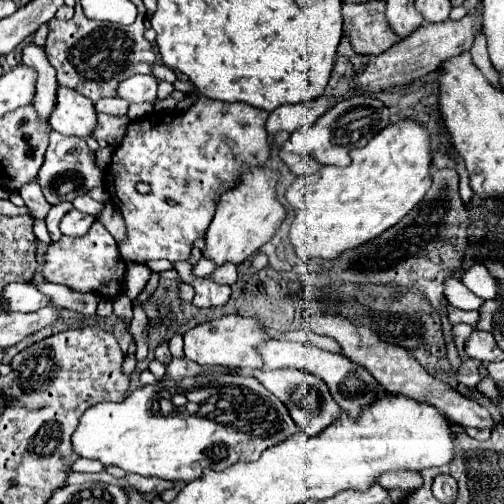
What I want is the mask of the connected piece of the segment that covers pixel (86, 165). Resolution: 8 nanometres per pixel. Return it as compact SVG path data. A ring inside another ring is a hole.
M50 132L50 144L48 152L44 156L44 164L38 172L38 182L42 186L44 198L50 204L60 204L60 202L72 202L76 196L86 194L94 186L104 184L104 172L98 170L94 164L94 152L86 146L82 138L68 138L58 132Z

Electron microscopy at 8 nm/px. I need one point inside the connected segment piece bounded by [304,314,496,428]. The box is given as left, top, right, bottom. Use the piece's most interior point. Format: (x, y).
(399, 372)

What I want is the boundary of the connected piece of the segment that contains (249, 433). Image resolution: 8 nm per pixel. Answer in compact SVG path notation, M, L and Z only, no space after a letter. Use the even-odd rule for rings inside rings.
M202 374L182 380L162 380L134 390L124 402L102 402L84 412L76 432L72 434L72 446L78 456L96 458L104 466L120 466L126 472L140 476L158 476L164 480L192 482L212 466L220 472L240 460L258 460L266 448L280 444L282 440L298 432L296 422L284 408L284 404L272 396L254 376L242 374ZM160 402L170 402L170 410L162 410Z

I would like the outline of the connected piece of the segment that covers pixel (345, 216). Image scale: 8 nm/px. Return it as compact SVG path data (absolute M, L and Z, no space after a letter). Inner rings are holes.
M400 120L386 126L378 132L364 148L350 152L352 162L346 168L320 166L312 176L300 176L286 192L286 198L296 208L296 220L290 228L290 240L298 250L298 256L304 260L312 258L336 258L340 252L356 248L384 230L400 222L414 206L424 198L432 184L432 150L430 150L430 132L424 124L414 120Z

